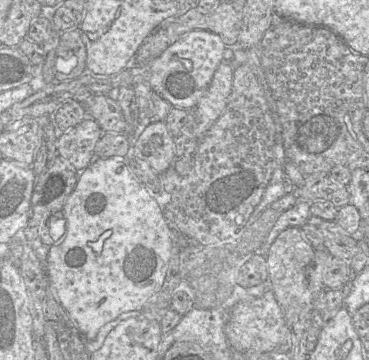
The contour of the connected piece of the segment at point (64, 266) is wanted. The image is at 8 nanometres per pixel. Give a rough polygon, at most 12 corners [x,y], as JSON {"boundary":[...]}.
{"boundary":[[124,157],[63,207],[44,269],[86,342],[162,288],[173,233]]}

